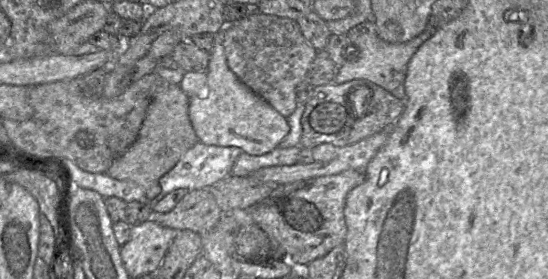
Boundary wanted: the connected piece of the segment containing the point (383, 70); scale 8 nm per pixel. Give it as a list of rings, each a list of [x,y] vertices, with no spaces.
[[[372,20],[353,27],[348,31],[347,36],[351,44],[357,48],[358,55],[351,61],[347,58],[347,62],[337,68],[337,74],[332,83],[343,84],[354,79],[369,80],[405,102],[404,81],[408,63],[417,49],[433,35],[436,29],[427,27],[418,36],[405,43],[391,44],[378,36],[376,25]]]

